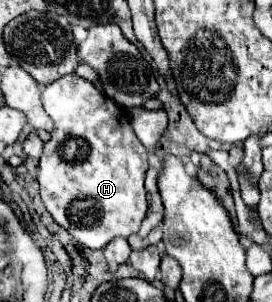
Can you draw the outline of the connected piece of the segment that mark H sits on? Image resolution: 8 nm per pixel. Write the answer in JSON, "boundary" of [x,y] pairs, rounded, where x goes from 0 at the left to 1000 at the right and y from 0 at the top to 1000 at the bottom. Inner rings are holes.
{"boundary":[[[243,248],[213,268],[154,288],[162,368],[199,401],[199,434],[162,474],[162,500],[140,540],[140,606],[147,652],[176,705],[213,745],[228,745],[287,805],[324,825],[382,825],[419,785],[478,785],[507,772],[515,738],[544,692],[544,652],[529,626],[529,579],[544,560],[544,500],[493,447],[471,381],[404,334],[346,275],[287,255]]]}

